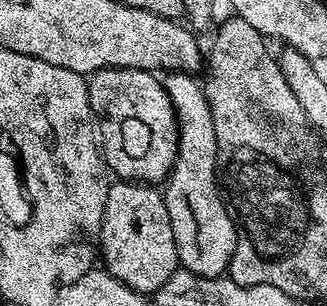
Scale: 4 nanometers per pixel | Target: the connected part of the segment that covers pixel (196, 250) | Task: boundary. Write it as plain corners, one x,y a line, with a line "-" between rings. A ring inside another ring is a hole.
170,72
161,79
178,121
178,155
164,183
164,197
168,220
172,220
179,267
196,272
196,276
221,278
230,269
238,228
220,189
216,127
212,125
206,87
194,78
197,77
190,72

